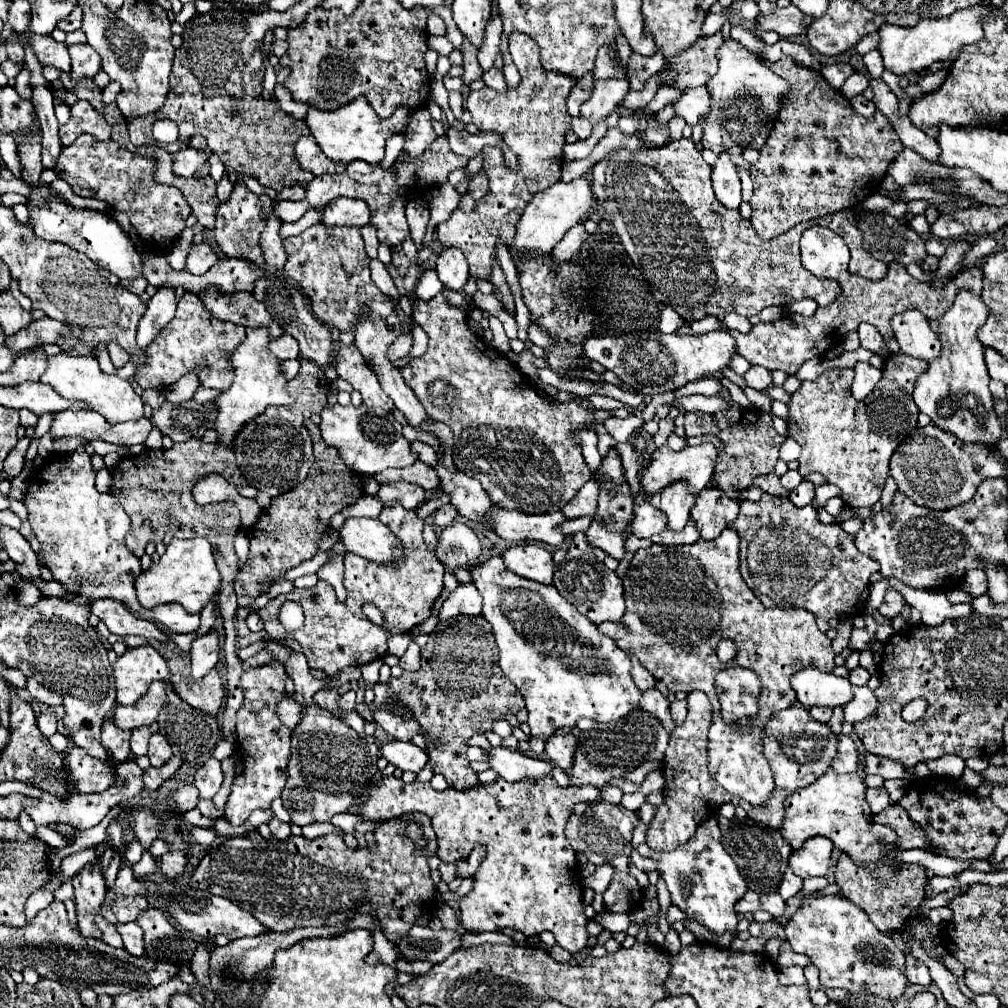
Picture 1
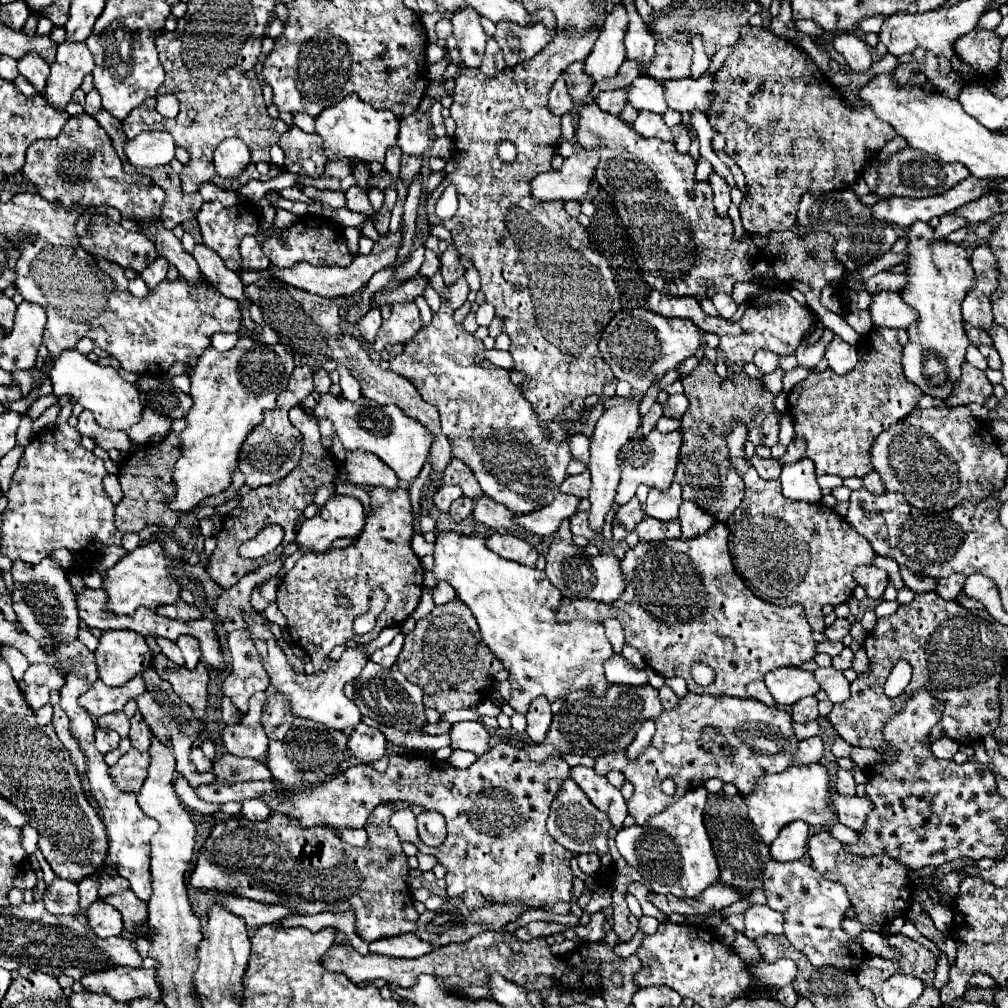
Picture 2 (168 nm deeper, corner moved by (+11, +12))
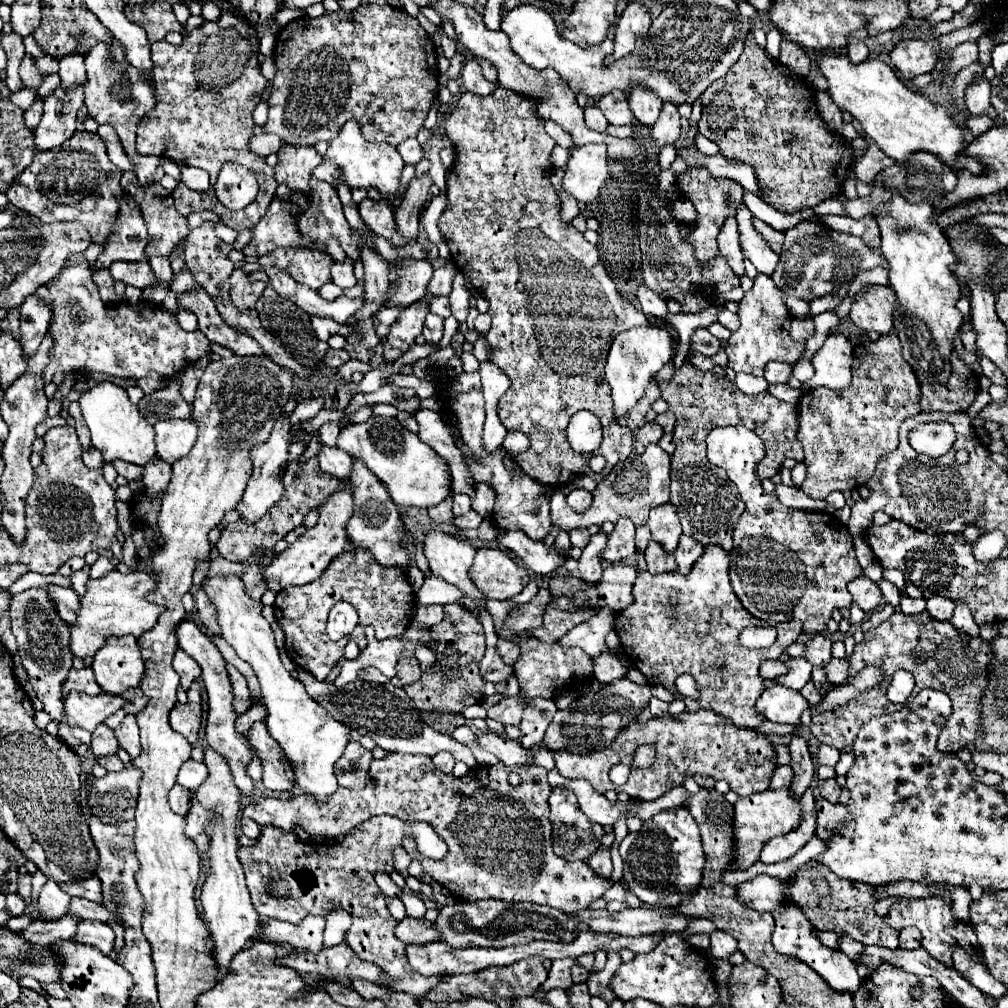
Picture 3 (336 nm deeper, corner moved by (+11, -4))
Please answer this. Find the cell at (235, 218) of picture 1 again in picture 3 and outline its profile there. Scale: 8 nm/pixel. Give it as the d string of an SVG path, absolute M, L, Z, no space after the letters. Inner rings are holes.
M204 222L200 228L190 230L184 242L184 262L194 280L212 296L212 300L228 300L230 274L234 264L228 258L230 244L214 234L214 222Z

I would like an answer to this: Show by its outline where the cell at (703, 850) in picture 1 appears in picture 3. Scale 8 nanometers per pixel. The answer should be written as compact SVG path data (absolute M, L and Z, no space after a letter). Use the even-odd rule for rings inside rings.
M686 808L662 810L646 820L640 832L630 832L620 842L620 856L624 860L624 878L630 892L648 904L656 904L660 898L672 894L692 898L702 882L704 850L700 842L700 830Z

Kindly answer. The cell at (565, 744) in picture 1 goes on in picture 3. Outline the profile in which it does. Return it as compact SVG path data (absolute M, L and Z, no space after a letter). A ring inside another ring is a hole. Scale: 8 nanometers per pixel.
M536 698L536 700L532 700L532 704L528 704L528 708L524 708L524 718L520 722L522 748L530 750L534 744L540 744L556 710L558 708L556 708L554 700L544 700L544 698Z

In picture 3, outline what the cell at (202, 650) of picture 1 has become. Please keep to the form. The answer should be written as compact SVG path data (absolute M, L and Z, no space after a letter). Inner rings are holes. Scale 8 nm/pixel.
M176 650L176 654L174 654L174 670L180 674L180 686L184 688L184 690L188 690L190 688L190 684L200 676L200 666L196 664L196 660L194 658L190 658L184 650Z

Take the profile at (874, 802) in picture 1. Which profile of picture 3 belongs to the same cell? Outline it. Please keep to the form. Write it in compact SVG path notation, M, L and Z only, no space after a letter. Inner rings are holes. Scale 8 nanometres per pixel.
M834 778L830 780L818 780L818 790L820 790L820 796L826 798L828 802L836 804L838 802L838 796L840 796L840 786L836 784Z

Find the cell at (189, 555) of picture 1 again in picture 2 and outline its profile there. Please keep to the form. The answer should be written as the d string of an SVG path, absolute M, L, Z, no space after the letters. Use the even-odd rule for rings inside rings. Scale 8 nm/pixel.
M150 542L138 546L134 552L126 554L114 568L108 570L108 578L104 580L104 590L108 592L108 610L112 614L132 616L138 606L154 610L160 604L176 604L176 600L180 598L182 584L170 574L166 560L162 556L160 542Z

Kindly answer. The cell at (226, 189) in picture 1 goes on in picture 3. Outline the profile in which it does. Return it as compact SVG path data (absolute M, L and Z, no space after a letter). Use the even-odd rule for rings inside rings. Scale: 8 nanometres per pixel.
M200 212L200 214L190 214L188 216L188 226L190 226L190 230L192 228L198 228L204 220L212 220L212 222L220 222L220 218L216 216L216 214L212 214L212 212Z

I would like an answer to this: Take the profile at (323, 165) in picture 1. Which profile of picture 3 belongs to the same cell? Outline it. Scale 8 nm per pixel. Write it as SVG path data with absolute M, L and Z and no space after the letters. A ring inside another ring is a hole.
M282 146L278 152L278 164L274 166L274 178L278 184L286 184L294 192L308 192L308 180L312 170L322 162L322 156L310 146Z

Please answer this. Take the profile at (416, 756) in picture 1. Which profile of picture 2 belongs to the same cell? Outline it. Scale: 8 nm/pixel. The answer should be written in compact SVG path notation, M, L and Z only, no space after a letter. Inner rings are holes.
M360 722L348 738L348 756L356 756L362 764L368 764L386 756L386 746L388 740L378 728L370 728Z

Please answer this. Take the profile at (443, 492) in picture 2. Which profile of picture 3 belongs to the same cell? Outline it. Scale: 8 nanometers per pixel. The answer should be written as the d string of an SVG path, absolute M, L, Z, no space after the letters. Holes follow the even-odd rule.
M454 494L454 516L462 516L464 512L470 510L470 496L468 494Z

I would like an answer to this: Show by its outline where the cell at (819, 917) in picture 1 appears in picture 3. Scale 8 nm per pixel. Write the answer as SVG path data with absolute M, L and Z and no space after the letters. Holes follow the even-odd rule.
M760 874L748 882L742 882L736 886L736 898L746 904L748 908L754 910L762 910L762 912L772 912L784 906L784 890L786 882L768 876L768 874Z

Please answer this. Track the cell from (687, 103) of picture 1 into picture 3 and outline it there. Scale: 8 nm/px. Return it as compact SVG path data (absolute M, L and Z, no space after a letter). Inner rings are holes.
M618 90L594 100L592 104L604 112L604 116L608 118L610 124L616 124L616 126L634 124L634 114L628 106L628 98Z

